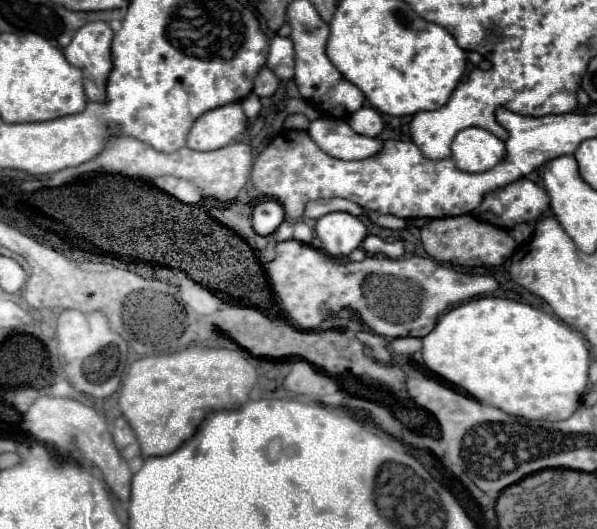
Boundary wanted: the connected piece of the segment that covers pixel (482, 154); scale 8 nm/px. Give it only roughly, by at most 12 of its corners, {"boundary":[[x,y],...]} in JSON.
{"boundary":[[468,127],[452,141],[460,171],[484,173],[506,157],[490,131]]}

